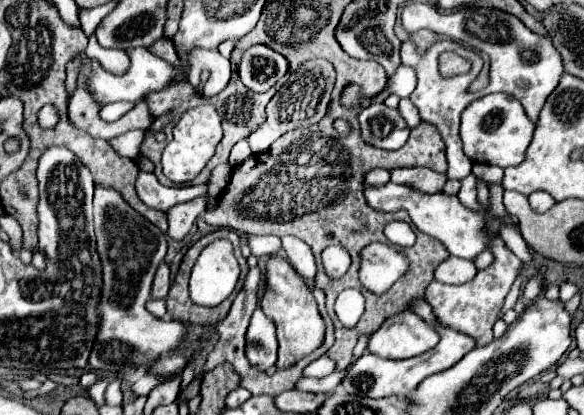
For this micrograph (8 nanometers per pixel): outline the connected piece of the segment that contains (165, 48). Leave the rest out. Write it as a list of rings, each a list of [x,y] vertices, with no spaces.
[[[162,38],[148,47],[151,53],[168,61],[175,67],[180,66],[180,60],[178,54],[174,48],[174,45],[170,39]]]

